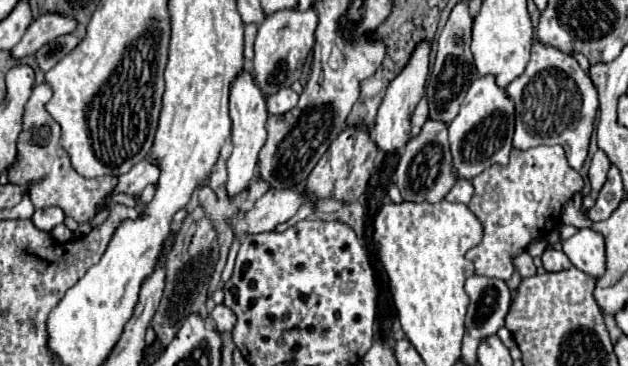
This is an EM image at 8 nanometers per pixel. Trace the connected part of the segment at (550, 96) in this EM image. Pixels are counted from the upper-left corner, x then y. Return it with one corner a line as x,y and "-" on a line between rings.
535,41
533,51
531,51
531,61
527,63
523,75
519,75
517,79
513,79
507,85
507,93
515,101
515,139
513,139
513,147
515,149
529,149
529,147
535,147
535,145
561,145
565,149
569,165
575,171
579,171
581,165
587,159
589,139
591,139
595,115
597,115
597,109
599,109
597,89
593,87
589,75
579,67
579,63
571,55
565,55
563,51
557,51
557,47
545,47
545,43

